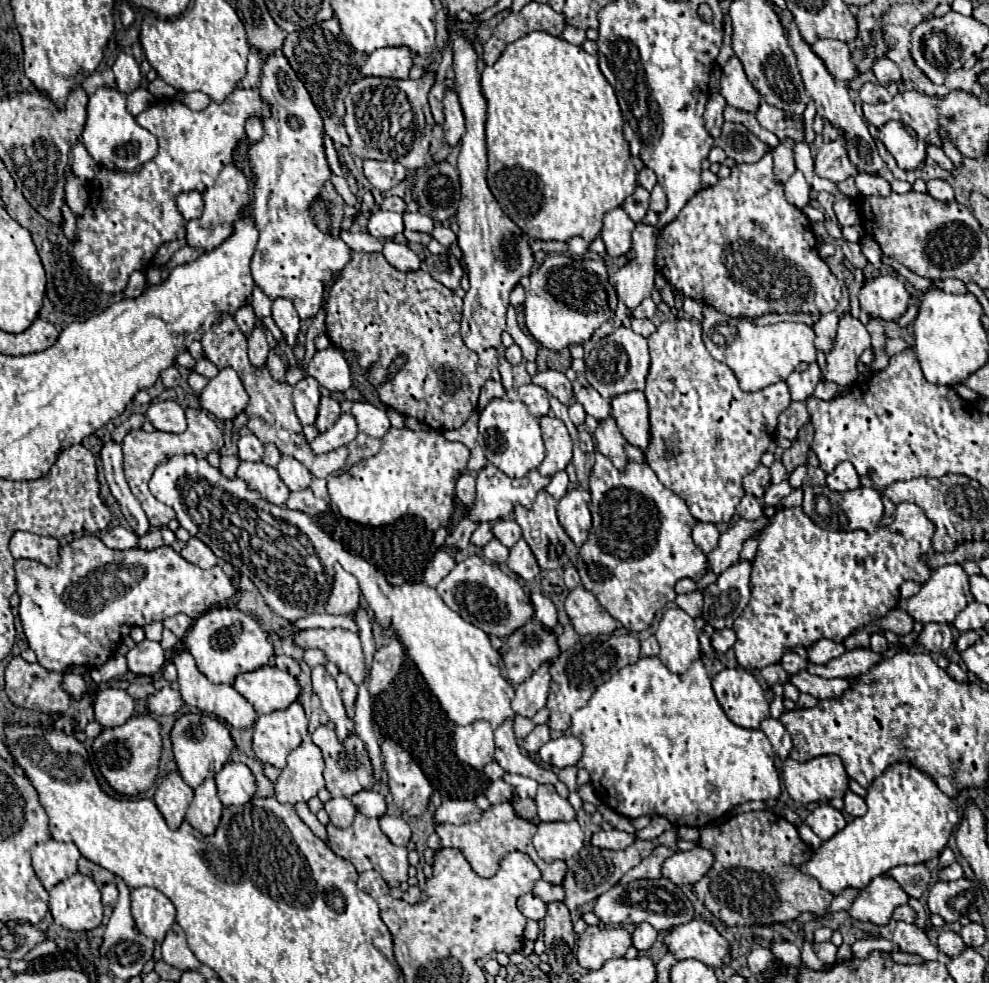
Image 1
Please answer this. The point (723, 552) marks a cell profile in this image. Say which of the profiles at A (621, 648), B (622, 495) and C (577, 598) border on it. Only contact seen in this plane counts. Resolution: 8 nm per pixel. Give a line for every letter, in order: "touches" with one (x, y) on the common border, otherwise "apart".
A: apart
B: touches (706, 563)
C: apart

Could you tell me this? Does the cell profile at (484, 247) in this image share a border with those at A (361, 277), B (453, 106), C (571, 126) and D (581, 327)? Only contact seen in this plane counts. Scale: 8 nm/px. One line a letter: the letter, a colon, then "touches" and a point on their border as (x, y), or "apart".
A: touches (462, 337)
B: touches (463, 115)
C: touches (486, 167)
D: touches (530, 271)

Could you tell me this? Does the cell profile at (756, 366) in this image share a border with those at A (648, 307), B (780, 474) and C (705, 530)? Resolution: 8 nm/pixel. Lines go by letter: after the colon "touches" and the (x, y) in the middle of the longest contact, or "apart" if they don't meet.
A: apart
B: apart
C: apart

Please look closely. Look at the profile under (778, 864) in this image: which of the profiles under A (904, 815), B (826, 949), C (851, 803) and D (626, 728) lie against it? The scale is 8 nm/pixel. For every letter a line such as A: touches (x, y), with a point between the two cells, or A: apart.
A: touches (814, 877)
B: apart
C: apart
D: touches (707, 825)

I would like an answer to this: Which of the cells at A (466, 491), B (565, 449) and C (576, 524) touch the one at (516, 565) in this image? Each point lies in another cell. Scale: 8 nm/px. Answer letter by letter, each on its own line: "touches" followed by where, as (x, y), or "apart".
A: apart
B: apart
C: apart

